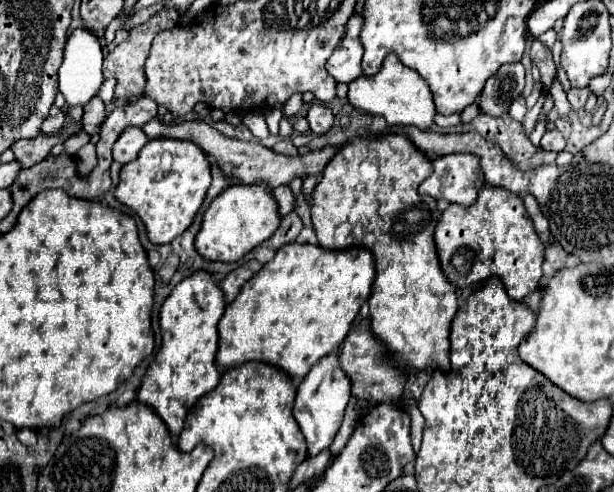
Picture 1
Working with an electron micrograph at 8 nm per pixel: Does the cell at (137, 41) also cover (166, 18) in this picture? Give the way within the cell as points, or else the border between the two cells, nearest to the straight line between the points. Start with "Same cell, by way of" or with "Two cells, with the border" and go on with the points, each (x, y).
Same cell, by way of (152, 28)

